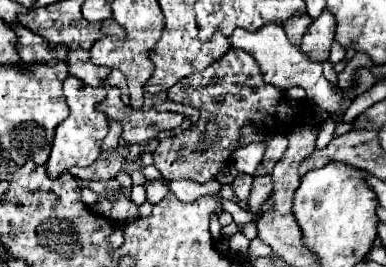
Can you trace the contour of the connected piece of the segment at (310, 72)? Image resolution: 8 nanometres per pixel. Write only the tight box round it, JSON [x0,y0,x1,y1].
[231,24,343,114]

